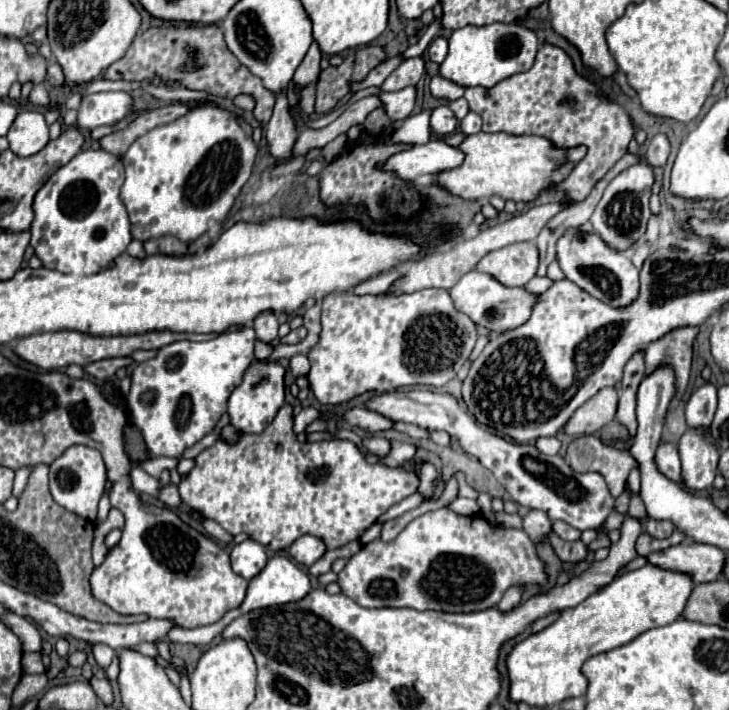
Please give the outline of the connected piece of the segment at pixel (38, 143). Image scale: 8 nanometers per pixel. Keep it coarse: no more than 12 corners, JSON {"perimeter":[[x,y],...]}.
{"perimeter":[[21,111],[9,133],[9,149],[31,157],[49,143],[43,113]]}

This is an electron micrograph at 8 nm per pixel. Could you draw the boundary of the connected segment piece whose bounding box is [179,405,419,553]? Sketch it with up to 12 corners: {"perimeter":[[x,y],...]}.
{"perimeter":[[291,405],[217,441],[183,503],[275,553],[355,541],[415,493],[355,443],[299,443]]}

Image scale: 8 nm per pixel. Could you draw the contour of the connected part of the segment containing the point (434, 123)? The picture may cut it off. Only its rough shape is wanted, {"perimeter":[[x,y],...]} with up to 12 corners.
{"perimeter":[[447,105],[431,115],[431,131],[435,137],[451,135],[457,119]]}

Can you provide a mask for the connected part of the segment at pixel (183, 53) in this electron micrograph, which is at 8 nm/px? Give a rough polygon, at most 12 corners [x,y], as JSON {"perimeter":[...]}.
{"perimeter":[[217,25],[151,27],[103,79],[161,79],[215,97],[265,89]]}

